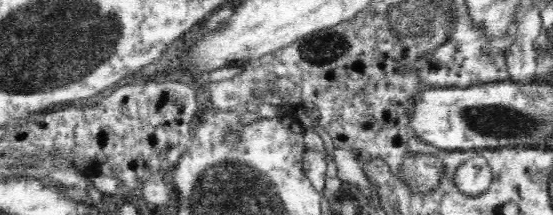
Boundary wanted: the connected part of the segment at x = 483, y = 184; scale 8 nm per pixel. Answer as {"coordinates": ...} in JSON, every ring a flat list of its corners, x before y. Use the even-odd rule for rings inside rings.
{"coordinates":[[474,155,455,171,454,182,459,192,469,197,484,195,493,180,492,167,483,155]]}

